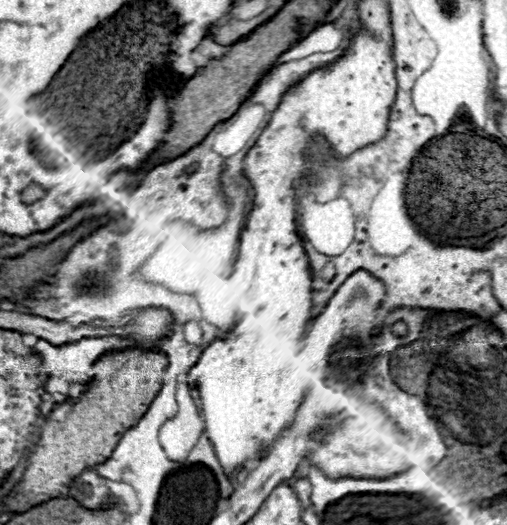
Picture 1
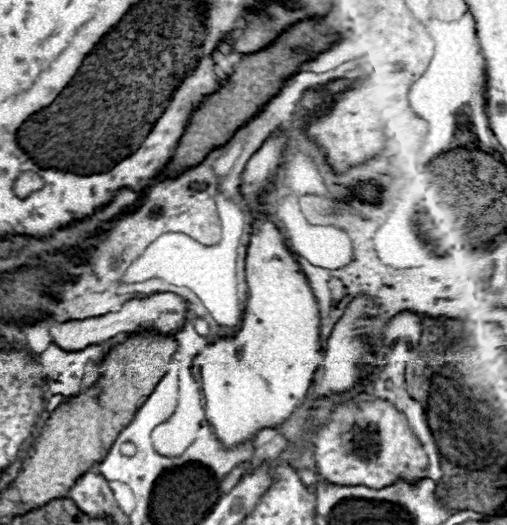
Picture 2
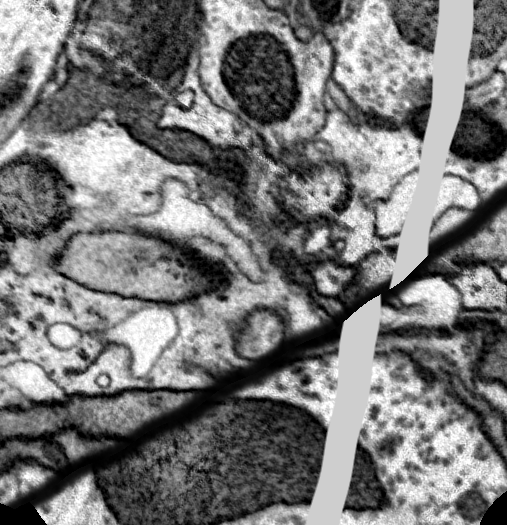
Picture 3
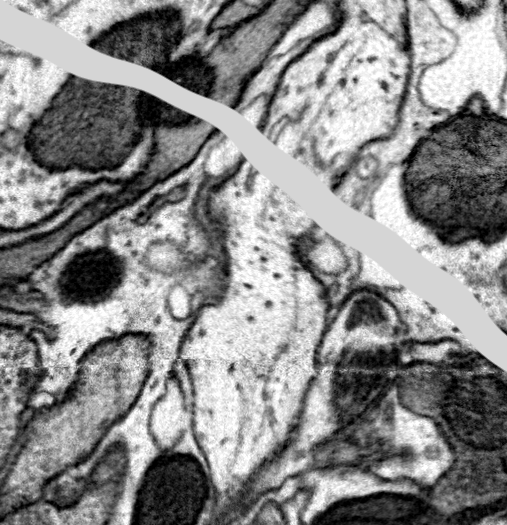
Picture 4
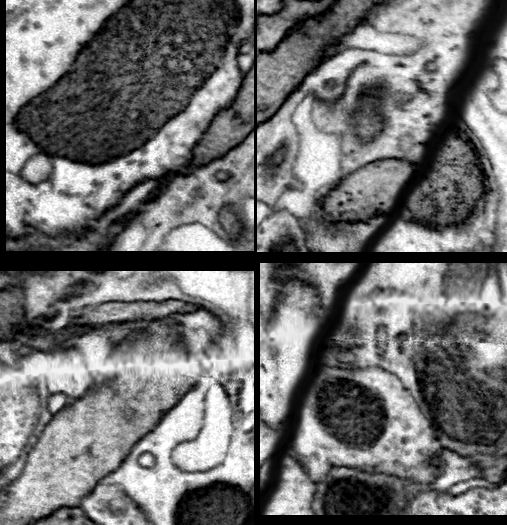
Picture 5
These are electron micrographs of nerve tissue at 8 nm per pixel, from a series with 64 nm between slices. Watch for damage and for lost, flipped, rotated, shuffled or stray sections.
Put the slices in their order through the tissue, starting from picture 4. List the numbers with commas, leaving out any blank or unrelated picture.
4, 1, 2, 5, 3

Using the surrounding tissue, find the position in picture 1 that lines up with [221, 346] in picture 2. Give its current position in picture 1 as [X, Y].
[216, 362]

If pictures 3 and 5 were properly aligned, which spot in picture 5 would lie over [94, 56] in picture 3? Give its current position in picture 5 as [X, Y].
[489, 332]

